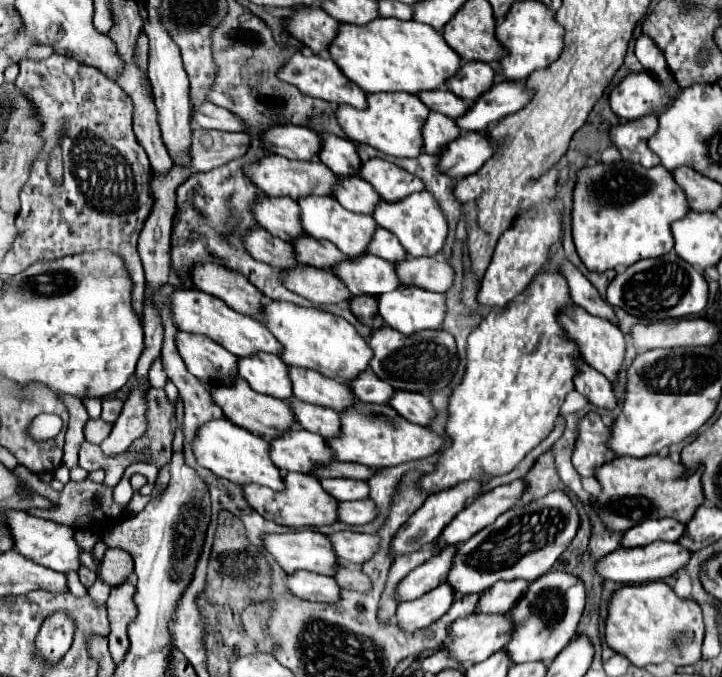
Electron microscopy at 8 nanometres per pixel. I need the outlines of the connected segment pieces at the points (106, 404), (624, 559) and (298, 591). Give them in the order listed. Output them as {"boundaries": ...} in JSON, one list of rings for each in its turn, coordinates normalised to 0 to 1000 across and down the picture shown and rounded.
{"boundaries":[[[[141,588],[141,617],[147,623],[158,623],[169,606],[172,594],[166,588]]],[[[903,801],[903,806],[884,806],[884,809],[859,809],[848,818],[842,818],[842,824],[828,830],[828,845],[834,854],[839,857],[850,857],[850,860],[881,860],[881,863],[892,863],[892,860],[906,860],[906,857],[920,857],[931,848],[936,848],[939,842],[945,842],[953,827],[958,824],[958,815],[945,809],[939,801]]],[[[416,842],[399,851],[399,866],[413,883],[427,886],[427,889],[463,892],[471,883],[471,866],[465,863],[465,857],[446,848]]]]}

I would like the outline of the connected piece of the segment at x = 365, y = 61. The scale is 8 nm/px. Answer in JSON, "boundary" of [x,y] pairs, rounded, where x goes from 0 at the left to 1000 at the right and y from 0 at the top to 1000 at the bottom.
{"boundary":[[[521,27],[518,32],[510,32],[504,38],[474,35],[465,59],[457,65],[454,74],[457,74],[460,89],[471,97],[471,103],[490,124],[496,124],[507,139],[548,136],[548,133],[579,139],[584,133],[607,133],[620,121],[620,115],[632,112],[632,106],[640,97],[637,83],[626,71],[620,71],[612,50],[598,44],[598,38],[582,35],[576,30],[557,32],[557,30],[548,30],[548,27]]]}

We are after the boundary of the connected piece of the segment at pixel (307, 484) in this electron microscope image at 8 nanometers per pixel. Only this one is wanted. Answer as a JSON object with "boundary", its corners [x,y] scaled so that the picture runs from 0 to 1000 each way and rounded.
{"boundary":[[[402,697],[393,703],[396,724],[380,727],[368,718],[338,718],[338,733],[343,736],[343,744],[366,765],[402,777],[402,780],[429,780],[429,777],[452,777],[468,771],[468,739],[460,736],[443,715],[443,709],[435,700],[413,700]]]}

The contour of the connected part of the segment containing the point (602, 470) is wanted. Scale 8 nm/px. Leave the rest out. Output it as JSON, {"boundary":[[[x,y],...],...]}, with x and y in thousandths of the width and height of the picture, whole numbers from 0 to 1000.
{"boundary":[[[859,674],[837,685],[825,697],[825,709],[834,715],[834,733],[825,739],[825,756],[848,783],[870,783],[900,765],[936,765],[953,771],[967,747],[975,744],[972,724],[972,694],[961,700],[947,700],[950,691],[942,682],[931,682],[928,674],[892,674],[873,677]]]}

